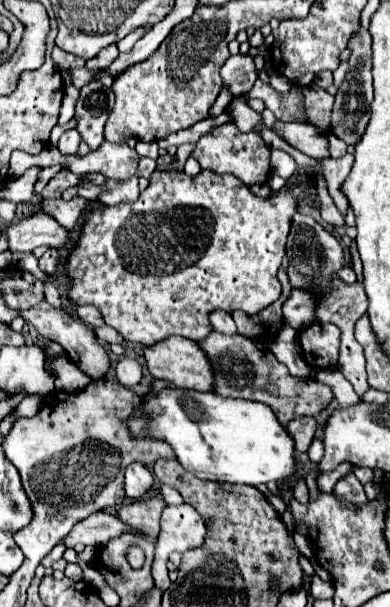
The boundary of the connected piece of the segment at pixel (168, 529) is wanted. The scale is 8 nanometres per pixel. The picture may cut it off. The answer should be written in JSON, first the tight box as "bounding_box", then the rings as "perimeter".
{"bounding_box":[153,504,205,590],"perimeter":[[[189,504],[167,506],[161,516],[161,534],[157,540],[153,580],[155,586],[165,590],[171,582],[167,576],[167,562],[173,552],[187,552],[201,546],[205,540],[205,522]]]}

